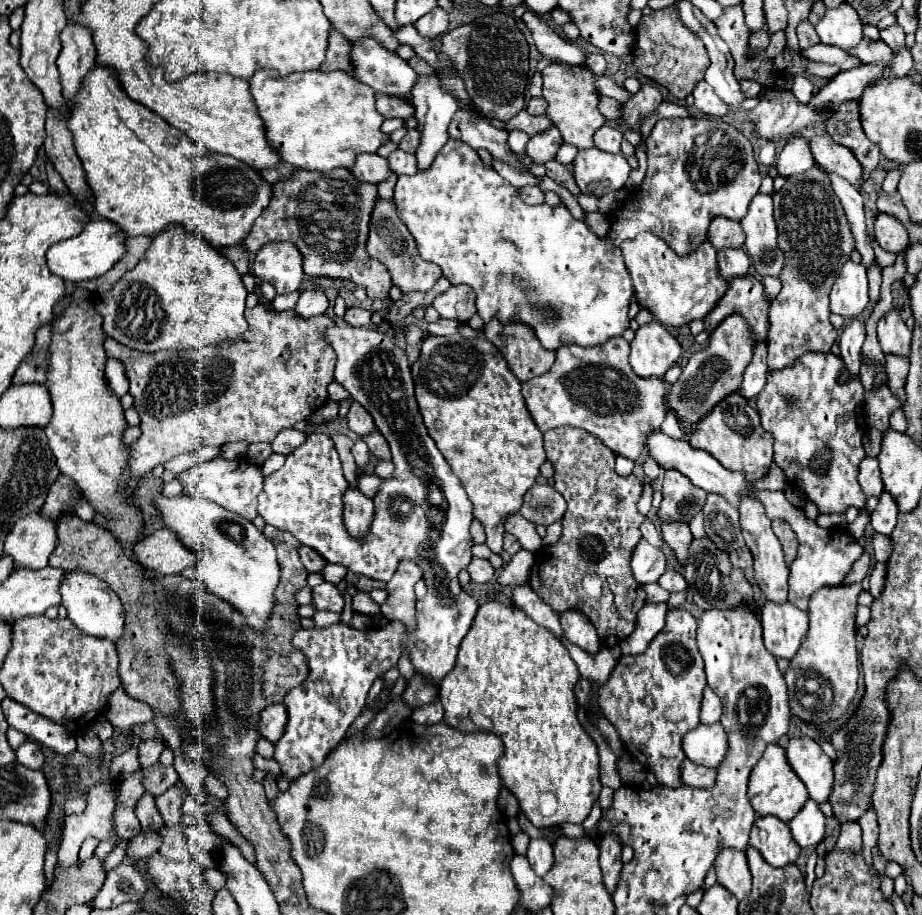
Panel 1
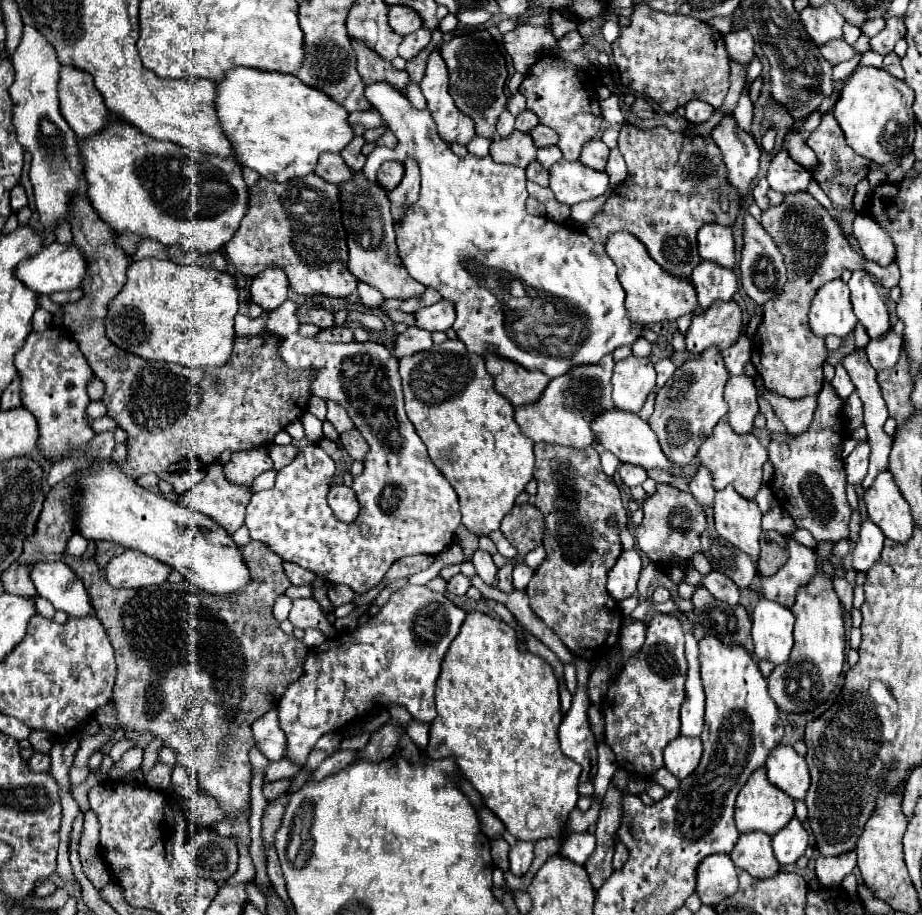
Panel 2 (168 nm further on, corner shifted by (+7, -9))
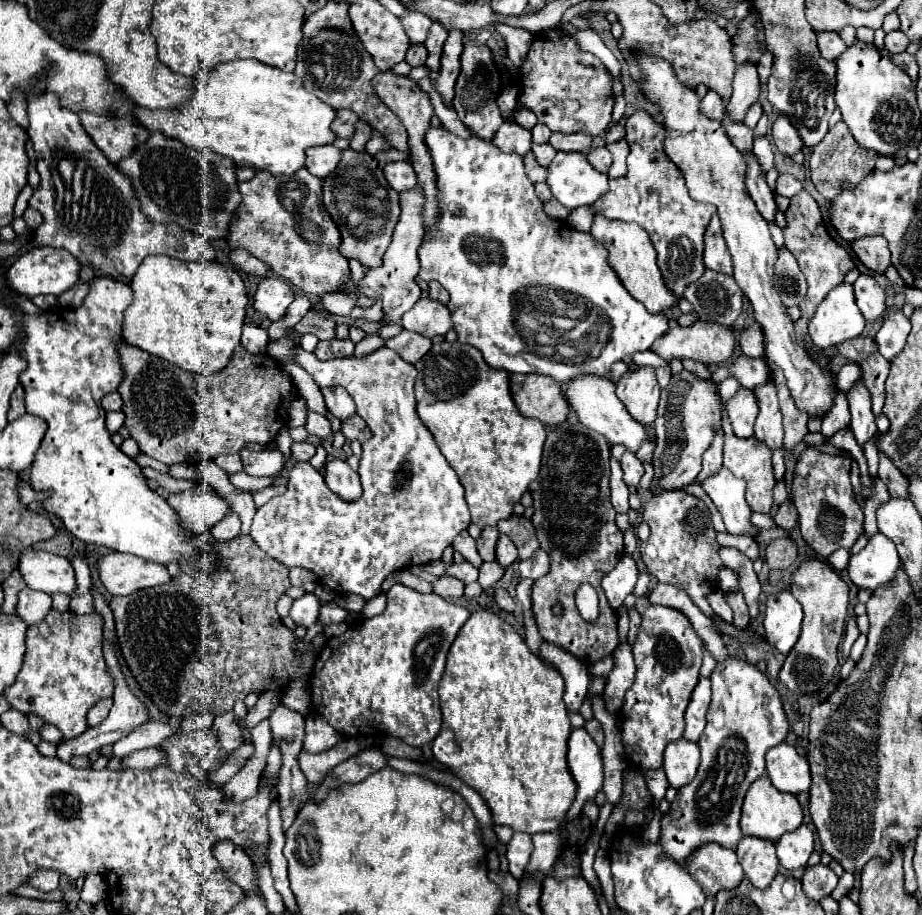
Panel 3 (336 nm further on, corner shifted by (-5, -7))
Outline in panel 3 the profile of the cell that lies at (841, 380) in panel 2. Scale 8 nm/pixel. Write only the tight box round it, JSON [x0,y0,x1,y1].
[821,391,851,437]

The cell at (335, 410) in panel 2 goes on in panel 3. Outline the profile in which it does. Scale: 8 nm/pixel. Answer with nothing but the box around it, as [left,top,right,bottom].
[321,387,355,421]

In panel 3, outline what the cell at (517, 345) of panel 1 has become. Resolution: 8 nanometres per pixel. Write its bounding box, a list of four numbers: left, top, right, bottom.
[509,375,569,425]

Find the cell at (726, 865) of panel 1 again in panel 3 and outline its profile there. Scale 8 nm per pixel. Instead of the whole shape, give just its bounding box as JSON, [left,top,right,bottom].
[687,845,745,899]

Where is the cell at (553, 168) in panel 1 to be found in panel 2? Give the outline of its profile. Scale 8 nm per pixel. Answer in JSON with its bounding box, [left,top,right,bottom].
[525,161,549,187]

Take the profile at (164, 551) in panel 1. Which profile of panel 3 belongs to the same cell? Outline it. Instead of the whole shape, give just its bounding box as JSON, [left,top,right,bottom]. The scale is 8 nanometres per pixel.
[99,553,171,595]

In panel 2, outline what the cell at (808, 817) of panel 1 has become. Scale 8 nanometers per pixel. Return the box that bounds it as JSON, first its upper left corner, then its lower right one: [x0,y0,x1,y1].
[773,817,809,865]

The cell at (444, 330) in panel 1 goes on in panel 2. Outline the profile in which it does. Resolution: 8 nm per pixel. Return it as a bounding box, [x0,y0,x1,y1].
[393,327,433,359]

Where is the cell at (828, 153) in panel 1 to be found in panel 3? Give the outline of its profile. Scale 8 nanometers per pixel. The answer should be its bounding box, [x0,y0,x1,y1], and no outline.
[773,115,803,157]

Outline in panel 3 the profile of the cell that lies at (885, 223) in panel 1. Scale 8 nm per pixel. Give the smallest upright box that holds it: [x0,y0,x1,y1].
[853,235,891,273]

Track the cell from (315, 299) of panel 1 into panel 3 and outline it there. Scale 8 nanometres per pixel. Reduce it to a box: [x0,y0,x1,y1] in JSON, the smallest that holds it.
[281,295,311,327]

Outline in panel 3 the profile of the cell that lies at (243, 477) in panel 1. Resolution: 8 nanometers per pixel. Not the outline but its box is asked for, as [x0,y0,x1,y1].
[211,511,241,541]

